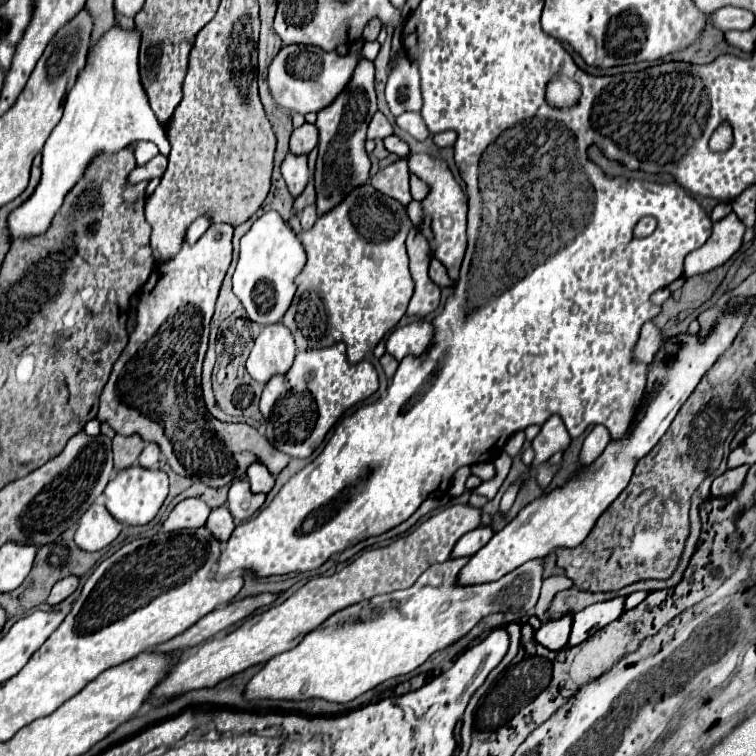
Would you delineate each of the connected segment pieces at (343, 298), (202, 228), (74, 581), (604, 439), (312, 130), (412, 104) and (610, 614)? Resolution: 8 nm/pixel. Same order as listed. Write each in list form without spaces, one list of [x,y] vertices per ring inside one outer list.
[[[365,183],[355,187],[337,207],[321,215],[309,231],[301,231],[299,239],[307,251],[307,265],[295,279],[297,293],[283,315],[283,325],[291,329],[299,351],[323,349],[343,341],[347,345],[349,363],[357,363],[399,323],[413,295],[413,279],[405,247],[411,229],[413,221],[407,209],[397,199],[377,191],[371,183]]]
[[[199,217],[193,225],[191,225],[191,229],[187,231],[187,237],[185,237],[185,241],[191,245],[195,245],[195,241],[199,241],[199,237],[205,233],[209,229],[209,223],[207,223],[207,219],[203,219],[203,217]]]
[[[69,575],[69,577],[65,577],[65,579],[59,579],[59,581],[53,585],[53,589],[51,589],[49,597],[47,597],[47,603],[49,603],[49,605],[61,603],[63,599],[67,599],[67,597],[77,589],[77,585],[79,585],[79,577],[77,577],[77,575]]]
[[[599,425],[599,431],[591,431],[585,438],[577,466],[591,464],[597,455],[601,455],[607,443],[609,443],[609,431],[605,431],[605,427]]]
[[[305,123],[291,135],[291,153],[307,155],[319,141],[319,131],[313,123]]]
[[[403,57],[399,61],[399,67],[389,73],[385,99],[395,117],[405,111],[421,111],[423,99],[419,89],[419,71],[411,59]]]
[[[615,597],[609,601],[593,603],[593,605],[585,607],[583,611],[575,613],[571,637],[569,637],[569,647],[583,643],[591,635],[595,635],[601,627],[619,619],[619,615],[623,615],[623,611],[625,611],[625,599],[627,597]]]

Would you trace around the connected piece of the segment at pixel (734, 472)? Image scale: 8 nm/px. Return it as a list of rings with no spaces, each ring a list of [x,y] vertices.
[[[749,465],[727,469],[723,475],[719,475],[719,477],[713,479],[711,493],[713,495],[731,495],[731,493],[739,491],[739,487],[743,485],[743,479],[747,475],[747,469],[749,469]]]

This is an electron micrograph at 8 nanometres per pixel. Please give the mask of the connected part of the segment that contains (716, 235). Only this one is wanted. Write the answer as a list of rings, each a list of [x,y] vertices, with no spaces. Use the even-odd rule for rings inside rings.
[[[729,213],[721,221],[713,223],[713,231],[703,247],[691,251],[685,257],[685,271],[683,277],[689,279],[699,273],[707,273],[719,265],[723,265],[743,243],[745,225],[735,215]]]

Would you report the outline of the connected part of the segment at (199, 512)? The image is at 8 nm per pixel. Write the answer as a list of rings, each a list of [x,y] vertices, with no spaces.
[[[183,499],[173,507],[165,523],[161,525],[161,531],[181,531],[181,529],[195,529],[205,525],[207,515],[211,513],[211,507],[205,505],[199,499]]]

